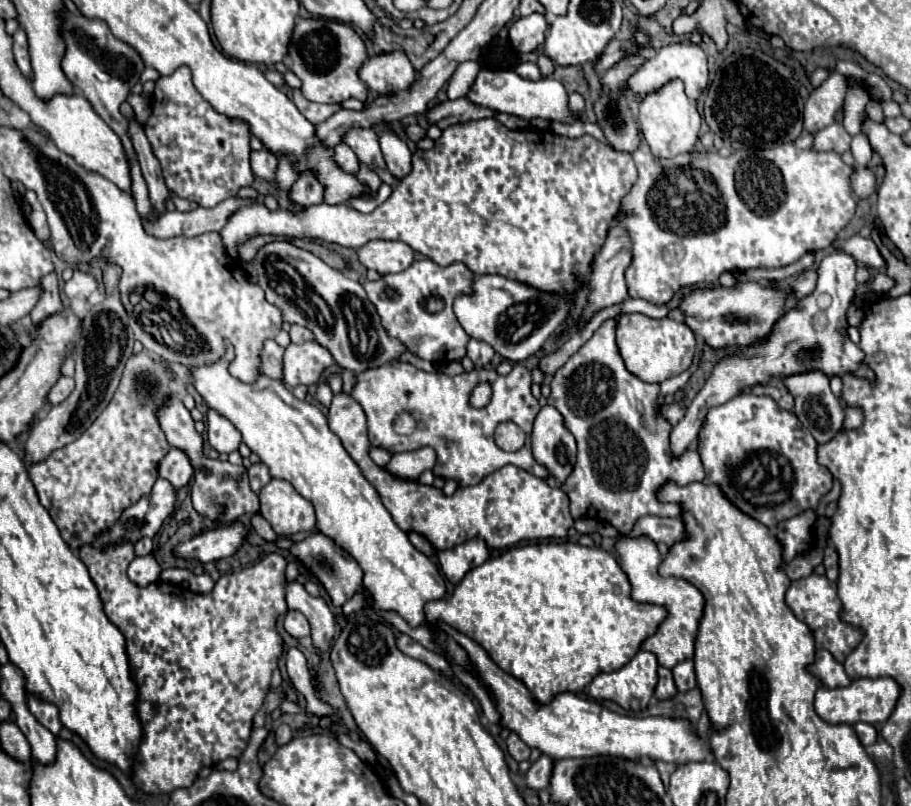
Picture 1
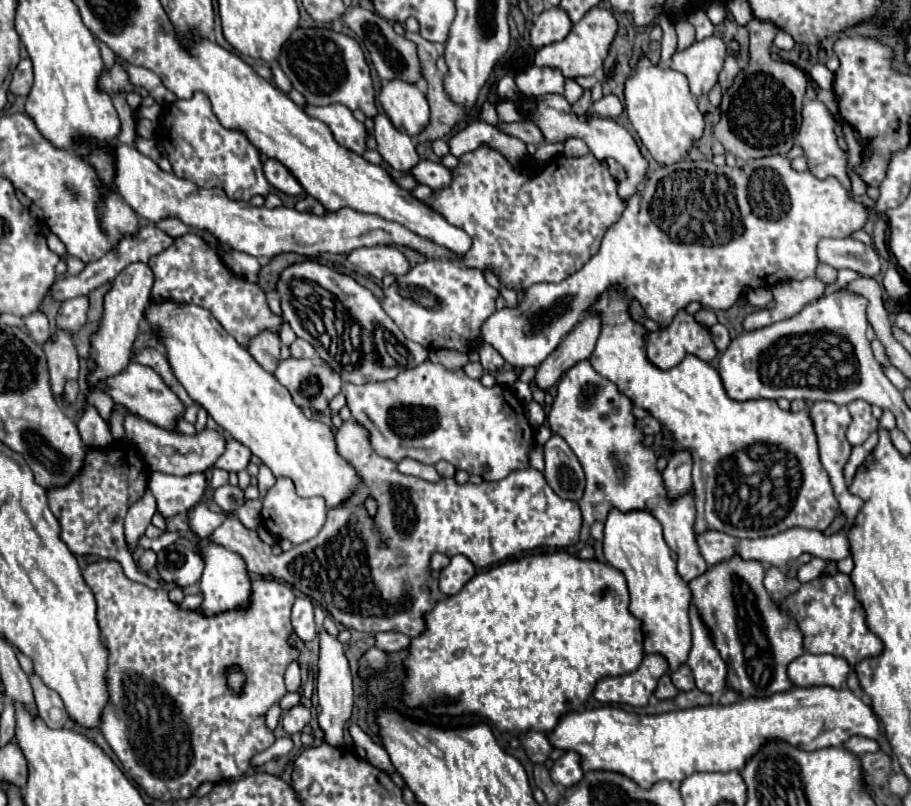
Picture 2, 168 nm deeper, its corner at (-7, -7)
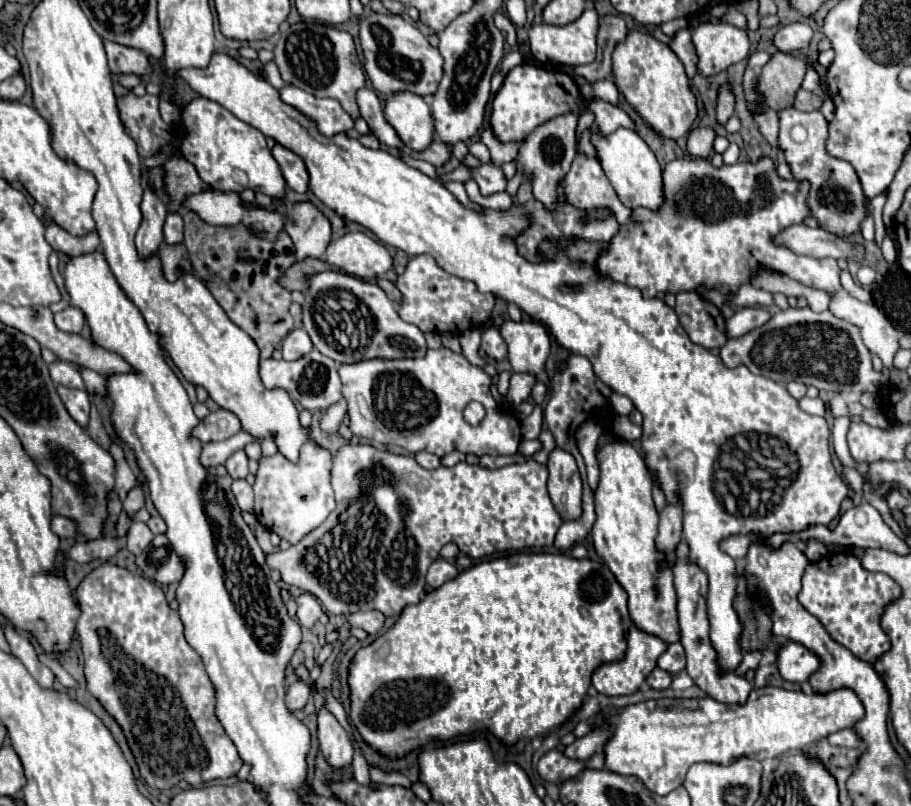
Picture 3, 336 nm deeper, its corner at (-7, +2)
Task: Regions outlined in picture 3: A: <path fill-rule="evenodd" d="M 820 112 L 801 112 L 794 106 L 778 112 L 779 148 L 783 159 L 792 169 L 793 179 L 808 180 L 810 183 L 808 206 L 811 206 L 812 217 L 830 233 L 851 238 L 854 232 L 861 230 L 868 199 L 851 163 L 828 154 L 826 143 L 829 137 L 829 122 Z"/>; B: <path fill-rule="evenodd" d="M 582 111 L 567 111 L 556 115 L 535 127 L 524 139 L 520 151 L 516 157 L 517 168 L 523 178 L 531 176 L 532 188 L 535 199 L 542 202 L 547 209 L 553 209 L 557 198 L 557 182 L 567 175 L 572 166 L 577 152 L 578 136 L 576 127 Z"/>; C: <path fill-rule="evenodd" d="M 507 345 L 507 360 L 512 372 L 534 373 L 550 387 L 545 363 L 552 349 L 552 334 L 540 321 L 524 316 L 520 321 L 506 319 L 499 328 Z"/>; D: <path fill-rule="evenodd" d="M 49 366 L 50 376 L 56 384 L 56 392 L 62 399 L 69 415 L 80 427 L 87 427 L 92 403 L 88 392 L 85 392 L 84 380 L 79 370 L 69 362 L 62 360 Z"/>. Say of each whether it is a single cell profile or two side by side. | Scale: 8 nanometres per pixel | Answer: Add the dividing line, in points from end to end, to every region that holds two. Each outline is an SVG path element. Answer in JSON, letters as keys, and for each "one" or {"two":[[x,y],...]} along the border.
{"A":"one","B":"one","C":"one","D":{"two":[[56,384],[60,383],[84,390]]}}

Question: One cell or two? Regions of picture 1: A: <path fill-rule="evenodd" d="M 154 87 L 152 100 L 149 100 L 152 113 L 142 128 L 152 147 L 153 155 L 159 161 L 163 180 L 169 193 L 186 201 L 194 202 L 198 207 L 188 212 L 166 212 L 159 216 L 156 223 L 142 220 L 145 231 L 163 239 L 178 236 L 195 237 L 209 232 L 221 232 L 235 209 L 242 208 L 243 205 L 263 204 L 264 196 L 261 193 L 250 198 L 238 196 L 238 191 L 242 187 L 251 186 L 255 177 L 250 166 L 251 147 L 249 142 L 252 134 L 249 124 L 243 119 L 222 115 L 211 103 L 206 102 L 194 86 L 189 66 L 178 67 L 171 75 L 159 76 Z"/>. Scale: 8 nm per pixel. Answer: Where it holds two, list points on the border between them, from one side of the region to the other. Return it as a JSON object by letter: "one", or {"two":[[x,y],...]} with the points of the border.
{"A":{"two":[[237,196],[229,196],[210,207],[198,206]]}}

